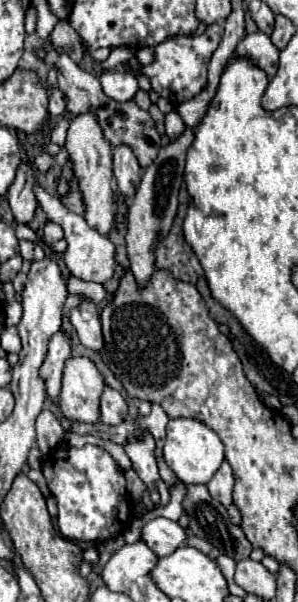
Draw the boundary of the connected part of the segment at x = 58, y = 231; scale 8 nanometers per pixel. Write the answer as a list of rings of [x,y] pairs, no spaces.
[[[46,222],[46,226],[44,226],[44,240],[48,242],[48,244],[54,244],[54,242],[58,242],[58,240],[62,240],[62,228],[58,226],[58,224],[54,224],[54,222]]]

